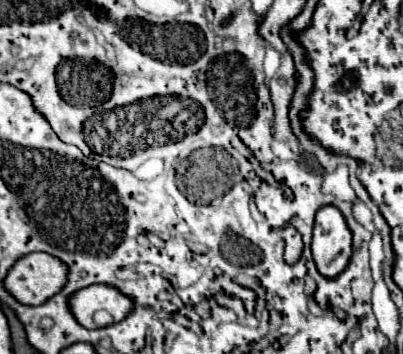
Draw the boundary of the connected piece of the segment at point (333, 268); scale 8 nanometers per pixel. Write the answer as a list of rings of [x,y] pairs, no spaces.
[[[325,205],[315,215],[313,259],[325,277],[337,277],[351,259],[351,231],[335,205]]]

